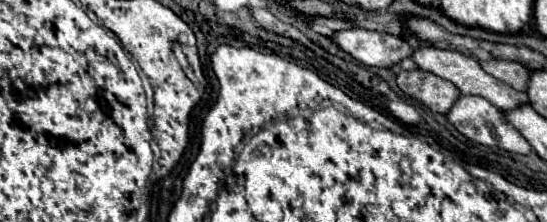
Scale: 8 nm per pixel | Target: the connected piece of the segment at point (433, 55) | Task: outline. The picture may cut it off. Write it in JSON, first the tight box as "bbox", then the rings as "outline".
{"bbox":[411,47,527,109],"outline":[[[417,47],[411,55],[411,59],[415,61],[415,65],[423,71],[429,71],[441,79],[451,81],[463,95],[479,95],[483,99],[487,99],[489,103],[493,103],[499,109],[513,109],[519,103],[527,103],[527,95],[519,93],[515,89],[511,89],[507,83],[491,77],[489,73],[485,73],[479,65],[477,59],[461,55],[457,51],[445,51],[445,49],[437,49],[437,47]]]}

